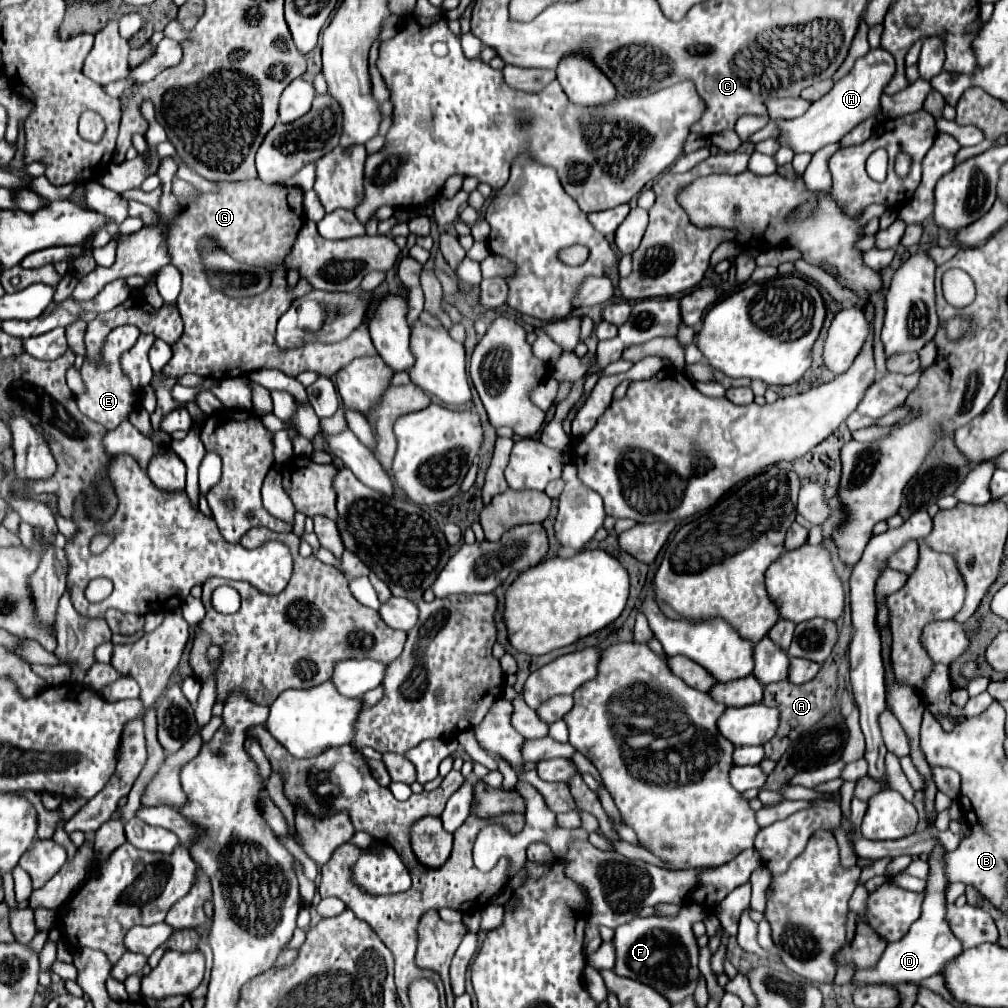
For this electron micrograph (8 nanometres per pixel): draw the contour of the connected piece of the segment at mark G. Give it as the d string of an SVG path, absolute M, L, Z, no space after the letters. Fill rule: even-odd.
M259 178L251 182L225 182L215 194L203 194L199 206L191 206L169 228L169 250L173 266L183 276L183 288L177 298L179 314L185 322L183 336L175 342L173 358L163 366L167 376L197 374L201 378L235 378L261 368L277 368L287 376L311 370L321 378L331 378L337 370L347 366L357 356L377 354L371 344L367 322L351 338L337 344L311 344L299 350L279 350L275 346L275 324L279 316L291 306L295 298L307 294L311 286L299 280L293 292L287 290L285 270L281 266L295 234L303 226L303 192L299 188L283 188L277 184L263 184ZM201 238L211 238L233 260L249 266L271 264L275 274L267 292L253 298L230 298L222 290L209 286L201 258Z

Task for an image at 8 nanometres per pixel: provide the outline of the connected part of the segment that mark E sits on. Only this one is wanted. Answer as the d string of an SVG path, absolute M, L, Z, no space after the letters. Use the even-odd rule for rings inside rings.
M119 326L115 328L103 342L99 352L99 366L95 366L93 360L85 360L81 368L81 378L85 384L83 394L77 394L77 406L79 410L89 416L91 420L103 424L107 430L115 430L123 420L129 418L129 414L141 406L141 390L135 390L131 386L131 380L121 370L121 356L135 346L141 332L135 326Z

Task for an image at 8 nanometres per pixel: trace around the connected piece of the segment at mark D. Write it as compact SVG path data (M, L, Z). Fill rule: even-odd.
M937 846L933 850L933 854L929 856L931 876L927 882L927 896L923 902L921 918L909 928L909 932L901 940L887 944L885 952L881 954L881 958L877 960L875 966L855 970L855 974L851 978L853 988L861 988L861 986L869 986L869 984L887 984L891 988L895 988L899 984L907 984L907 982L919 984L921 980L925 980L933 974L941 974L945 970L945 966L963 952L961 940L949 930L947 920L945 920L945 910L943 910L945 894L943 894L943 890L947 886L947 878L943 878L943 860L941 860L943 854L945 854L945 850Z

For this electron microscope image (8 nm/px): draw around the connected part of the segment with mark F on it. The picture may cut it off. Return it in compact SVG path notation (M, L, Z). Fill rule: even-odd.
M681 908L677 918L633 918L631 922L619 926L613 936L615 968L617 976L633 978L651 988L659 990L673 1004L681 1002L687 994L695 992L699 968L697 968L697 942L691 930L693 922L703 920L701 908Z

